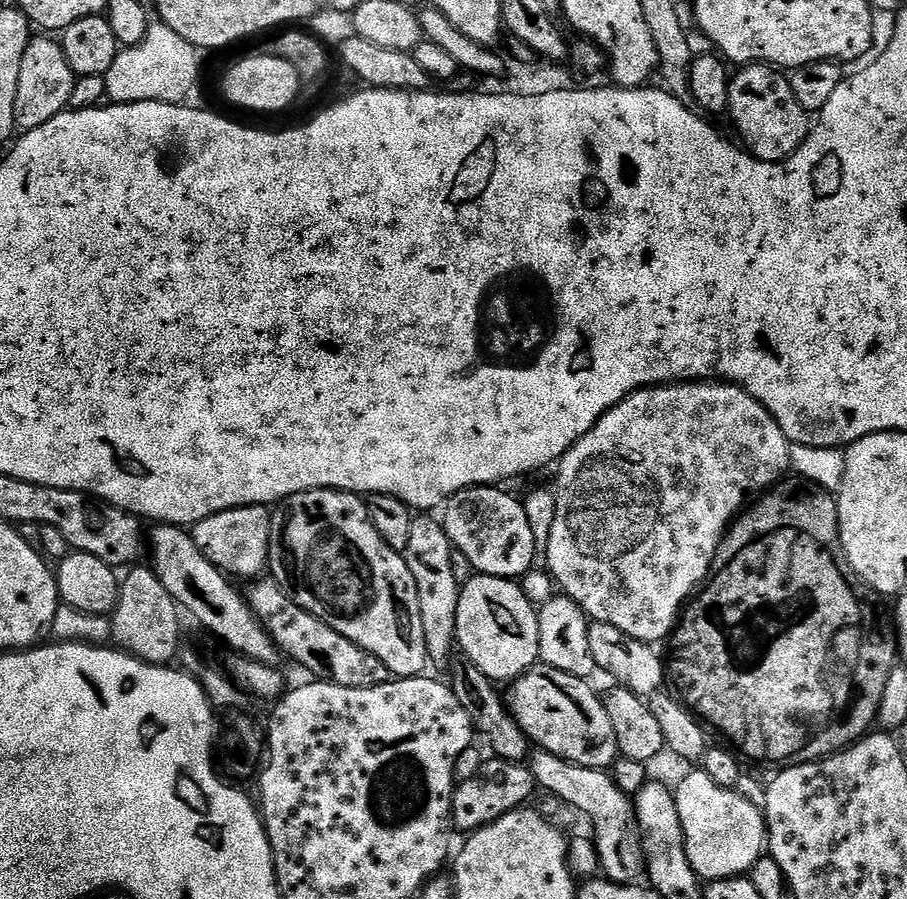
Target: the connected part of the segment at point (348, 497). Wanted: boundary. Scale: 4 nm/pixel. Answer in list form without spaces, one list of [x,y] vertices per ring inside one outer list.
[[[314,488],[310,492],[299,492],[297,496],[290,496],[286,501],[288,507],[288,525],[284,528],[284,544],[288,547],[288,556],[292,559],[292,568],[296,571],[296,594],[294,600],[303,611],[309,612],[311,616],[319,616],[324,623],[328,624],[338,634],[345,636],[350,642],[354,642],[363,652],[369,652],[382,666],[388,668],[389,673],[396,678],[407,678],[410,676],[425,675],[426,666],[429,667],[428,651],[426,650],[426,634],[422,630],[422,616],[419,613],[419,598],[416,580],[407,569],[407,563],[403,555],[395,552],[389,544],[381,538],[378,530],[374,530],[374,522],[370,522],[367,503],[357,493],[342,492],[335,488]]]

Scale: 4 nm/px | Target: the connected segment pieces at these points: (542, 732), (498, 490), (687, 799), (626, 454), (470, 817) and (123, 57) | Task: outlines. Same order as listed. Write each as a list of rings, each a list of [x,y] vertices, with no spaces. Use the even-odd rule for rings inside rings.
[[[538,664],[513,681],[512,692],[508,694],[508,705],[521,731],[541,751],[552,753],[580,768],[606,770],[615,763],[619,755],[617,736],[606,712],[603,697],[590,685],[592,684],[587,679],[568,675],[545,664]]]
[[[477,486],[457,492],[443,509],[442,525],[451,547],[466,554],[477,573],[516,580],[533,570],[538,553],[523,503],[502,489],[500,486]]]
[[[703,770],[690,773],[680,785],[675,785],[676,809],[682,822],[686,854],[697,877],[705,881],[739,877],[753,868],[765,851],[764,813],[738,792],[718,785]]]
[[[672,382],[667,386],[641,387],[609,408],[596,421],[595,426],[560,457],[560,473],[556,476],[556,484],[554,483],[556,517],[554,530],[550,530],[550,546],[546,553],[547,571],[558,585],[559,591],[569,596],[595,623],[614,626],[622,630],[622,634],[630,634],[630,638],[638,638],[646,644],[655,645],[656,640],[667,641],[673,635],[682,609],[689,603],[690,597],[709,579],[714,568],[716,550],[738,513],[749,503],[748,496],[755,497],[769,491],[789,475],[792,447],[788,435],[780,429],[768,409],[735,383]]]
[[[489,759],[476,773],[474,778],[459,781],[455,786],[456,793],[450,796],[450,820],[453,820],[464,834],[477,832],[490,822],[502,818],[508,812],[527,805],[532,791],[537,791],[538,785],[531,767],[523,763],[515,764],[509,760]]]
[[[163,22],[149,25],[147,38],[138,46],[125,47],[105,76],[105,91],[113,103],[137,104],[164,101],[179,104],[190,87],[200,82],[199,51]]]

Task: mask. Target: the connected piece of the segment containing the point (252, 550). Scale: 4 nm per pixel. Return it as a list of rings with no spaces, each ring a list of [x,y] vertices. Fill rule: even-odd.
[[[251,504],[245,508],[231,508],[214,514],[195,525],[196,545],[206,559],[225,573],[233,577],[259,577],[263,573],[260,571],[268,564],[268,555],[272,552],[272,516],[268,512],[271,511],[263,504]]]

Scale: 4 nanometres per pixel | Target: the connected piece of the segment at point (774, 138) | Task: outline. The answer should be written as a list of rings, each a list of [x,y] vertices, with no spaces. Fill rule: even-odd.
[[[750,64],[728,81],[728,110],[747,151],[757,160],[779,164],[789,160],[810,131],[810,113],[798,106],[788,76],[766,64]]]

